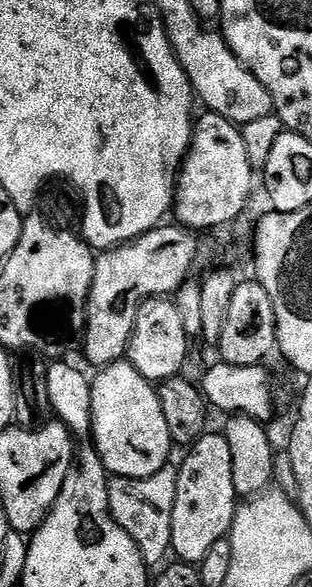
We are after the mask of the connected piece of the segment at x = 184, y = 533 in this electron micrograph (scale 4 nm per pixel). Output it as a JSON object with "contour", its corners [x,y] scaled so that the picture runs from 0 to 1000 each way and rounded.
{"contour":[[[660,734],[590,777],[593,785],[577,787],[567,799],[548,940],[571,956],[631,964],[651,951],[663,951],[663,937],[676,937],[689,923],[731,915],[766,864],[766,847],[740,807],[740,760],[728,760],[728,746],[705,734]]]}

